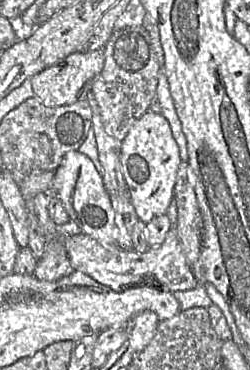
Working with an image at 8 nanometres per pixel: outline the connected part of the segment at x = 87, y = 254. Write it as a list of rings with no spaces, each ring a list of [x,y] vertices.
[[[174,225],[161,245],[149,247],[143,253],[138,253],[133,249],[110,251],[83,232],[77,235],[65,236],[65,247],[74,270],[81,271],[97,282],[116,291],[139,285],[153,285],[175,292],[193,289],[198,284],[187,264]]]

